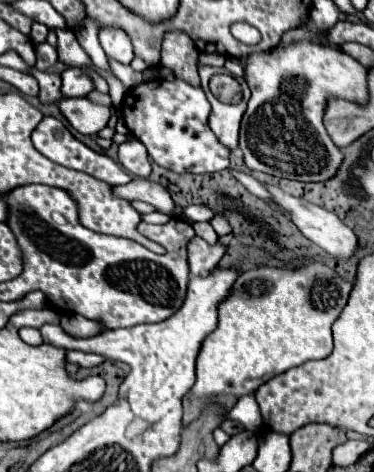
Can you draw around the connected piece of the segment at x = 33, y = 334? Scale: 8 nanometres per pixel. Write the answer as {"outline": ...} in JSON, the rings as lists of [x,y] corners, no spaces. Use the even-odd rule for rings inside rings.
{"outline":[[[22,327],[18,333],[20,333],[20,337],[22,337],[28,345],[40,345],[40,343],[42,343],[40,329],[34,329],[34,327]]]}

